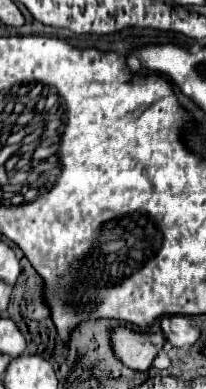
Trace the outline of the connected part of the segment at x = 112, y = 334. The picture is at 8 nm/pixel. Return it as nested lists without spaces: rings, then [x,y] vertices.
[[[117,325],[109,329],[109,341],[115,357],[135,369],[135,371],[147,371],[151,369],[153,357],[163,349],[165,337],[155,331],[133,331],[127,325]]]

